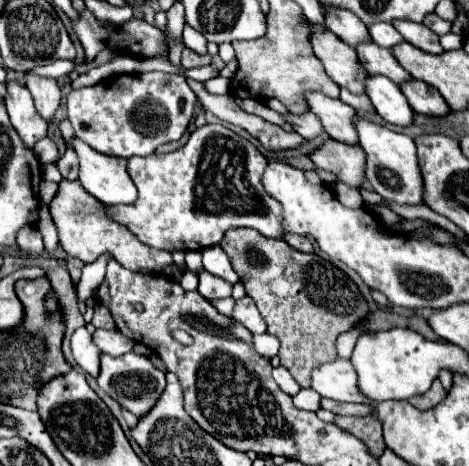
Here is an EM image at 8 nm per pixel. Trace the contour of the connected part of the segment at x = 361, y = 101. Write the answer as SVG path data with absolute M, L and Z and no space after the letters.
M342 89L342 91L340 91L340 99L342 99L346 105L354 107L358 113L360 113L360 111L370 113L370 115L376 113L376 109L372 109L372 103L368 101L366 95L352 95L348 89Z

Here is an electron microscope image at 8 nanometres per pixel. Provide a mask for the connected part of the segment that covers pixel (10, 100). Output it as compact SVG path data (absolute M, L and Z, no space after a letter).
M6 83L6 109L12 121L12 127L18 131L20 139L28 149L32 149L40 139L46 137L46 121L38 117L30 91L18 83Z

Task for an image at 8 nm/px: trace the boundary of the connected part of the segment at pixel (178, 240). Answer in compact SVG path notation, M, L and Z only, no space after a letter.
M206 123L192 131L186 145L172 153L152 153L148 157L130 157L128 173L138 187L138 199L132 205L110 205L108 213L114 221L126 225L142 243L164 251L190 251L218 245L222 235L232 227L254 227L272 239L284 237L282 205L264 193L260 175L268 167L266 157L246 139L224 125Z

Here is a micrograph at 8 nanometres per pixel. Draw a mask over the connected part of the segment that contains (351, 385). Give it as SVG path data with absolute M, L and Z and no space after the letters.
M344 359L324 363L316 371L312 371L312 389L322 397L332 397L334 401L368 403L368 399L364 399L364 395L360 395L360 391L356 389L356 373L352 365Z

